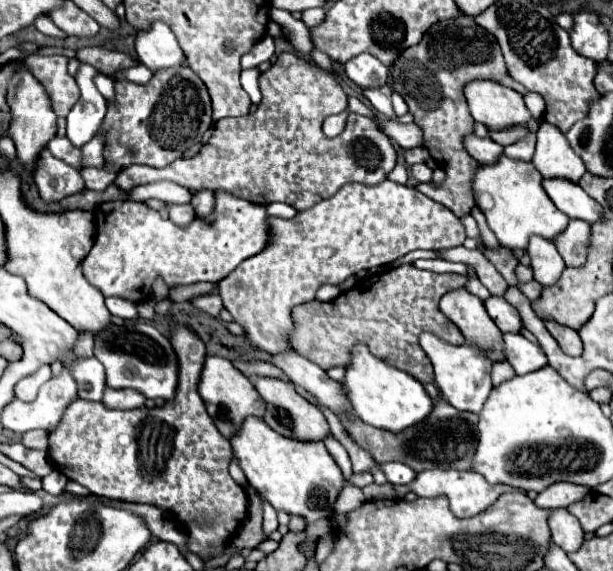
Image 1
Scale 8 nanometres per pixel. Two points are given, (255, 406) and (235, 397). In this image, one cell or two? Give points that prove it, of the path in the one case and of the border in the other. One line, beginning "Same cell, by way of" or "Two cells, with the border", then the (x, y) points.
Same cell, by way of (244, 405)

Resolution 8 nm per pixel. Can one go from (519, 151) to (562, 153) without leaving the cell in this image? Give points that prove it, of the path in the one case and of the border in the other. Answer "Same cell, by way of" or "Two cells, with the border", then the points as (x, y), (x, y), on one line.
Two cells, with the border (531, 162), (532, 158), (534, 157), (535, 145), (537, 140), (537, 129), (539, 128), (539, 124)

